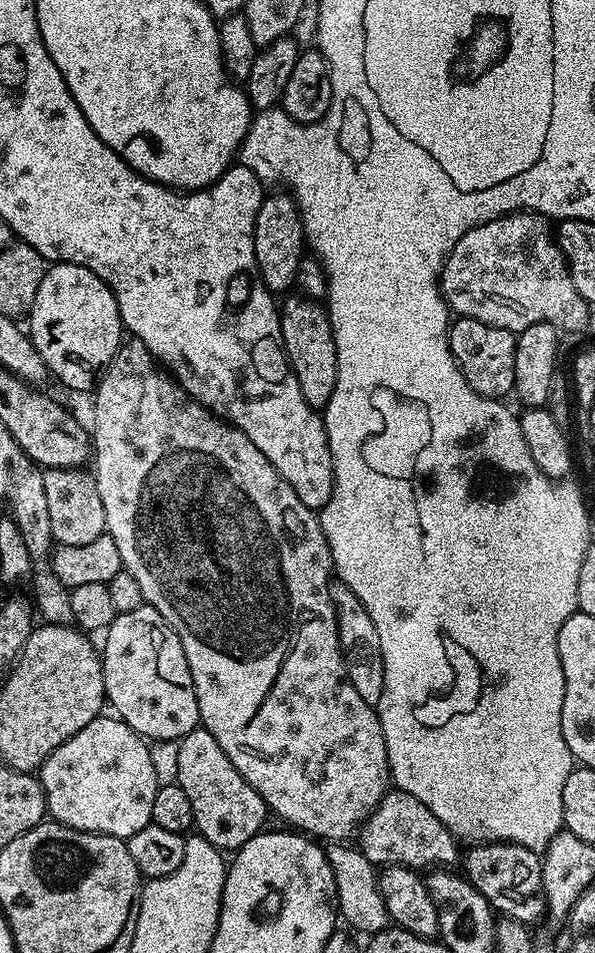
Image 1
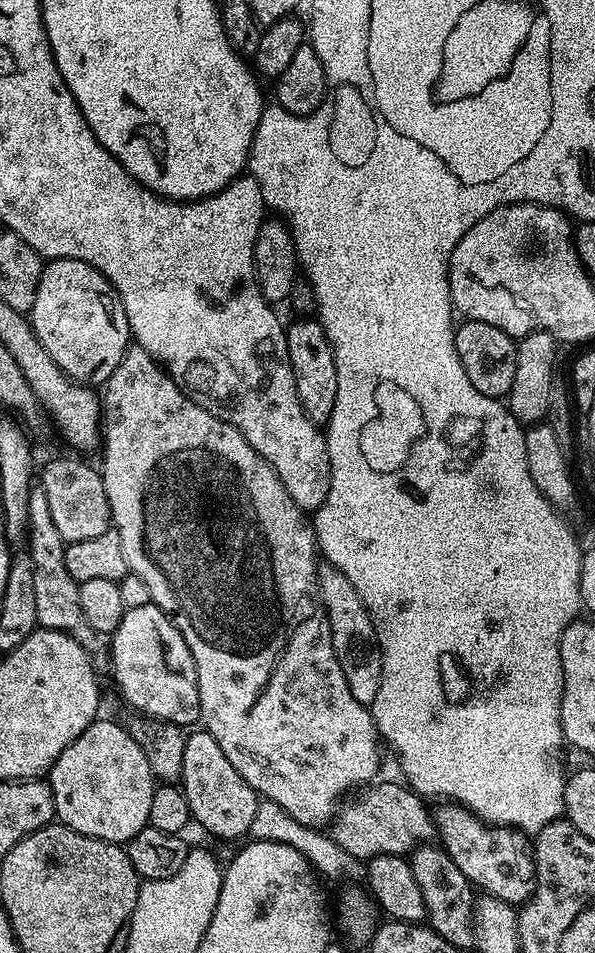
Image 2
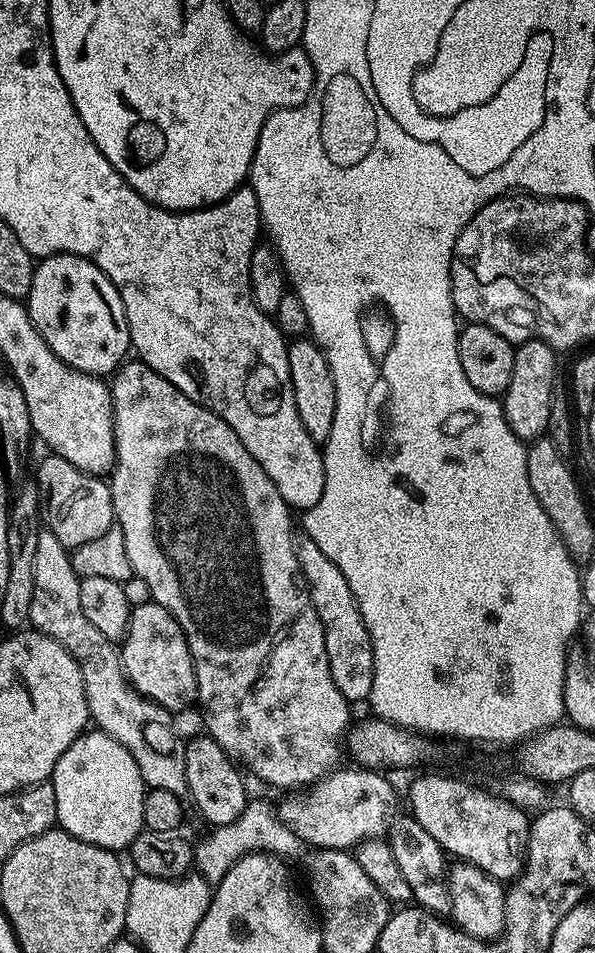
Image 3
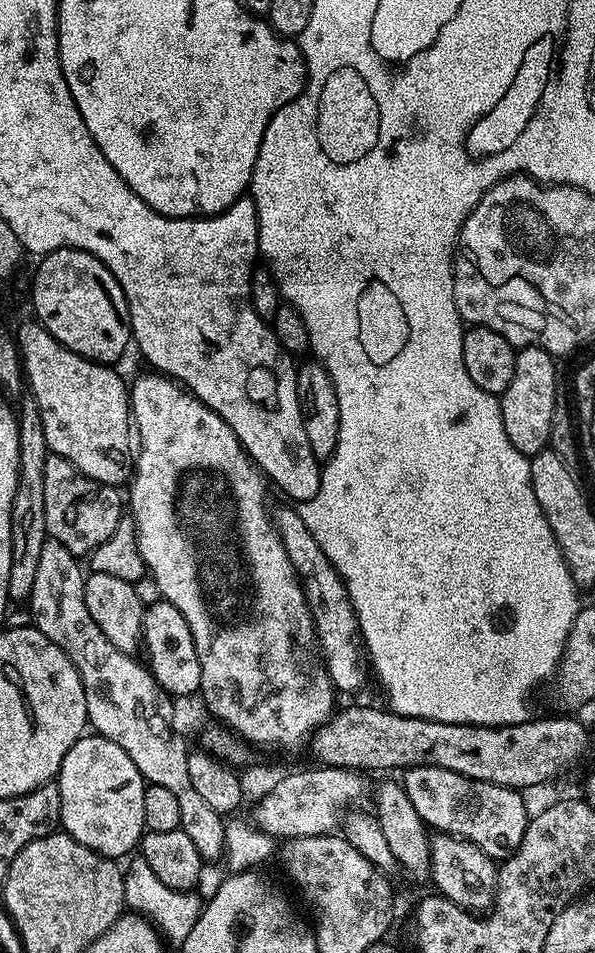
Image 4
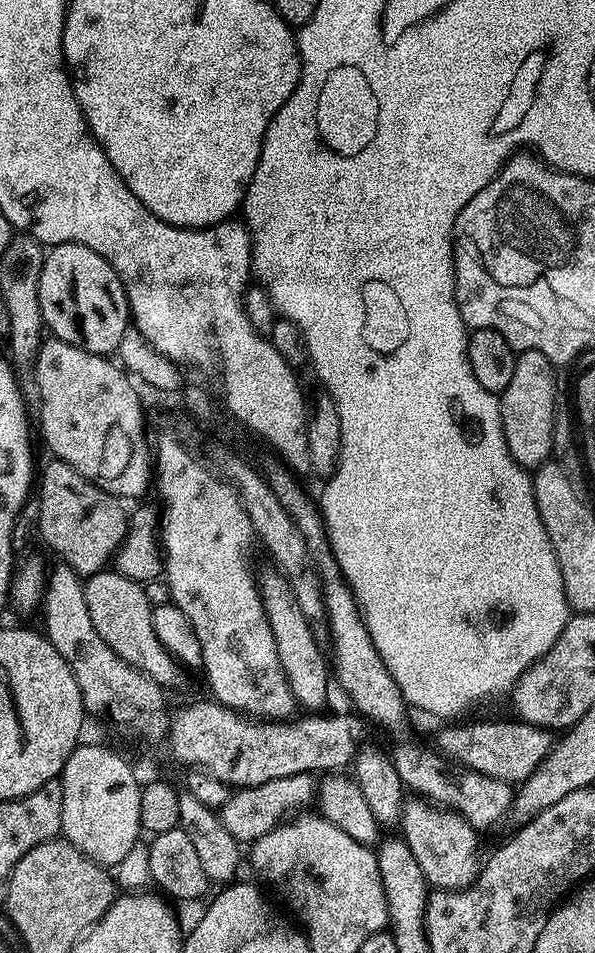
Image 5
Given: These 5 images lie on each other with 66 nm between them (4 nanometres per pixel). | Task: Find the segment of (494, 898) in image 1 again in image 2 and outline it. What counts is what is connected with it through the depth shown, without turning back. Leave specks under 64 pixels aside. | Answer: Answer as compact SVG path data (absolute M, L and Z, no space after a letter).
M444 802L435 809L436 836L448 857L466 874L473 889L513 906L523 906L536 888L536 853L534 844L516 828L485 824L469 808Z

